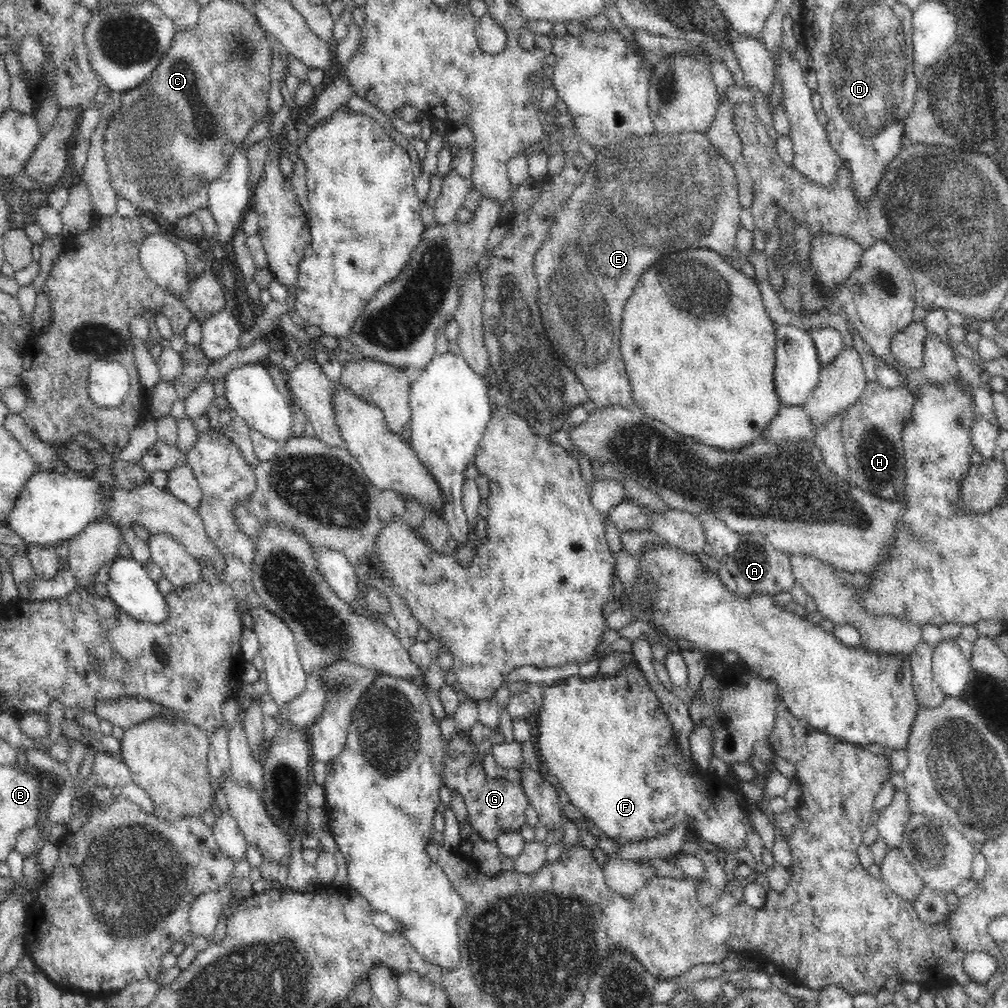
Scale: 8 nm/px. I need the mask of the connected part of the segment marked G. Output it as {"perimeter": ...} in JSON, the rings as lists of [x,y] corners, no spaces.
{"perimeter":[[[456,733],[446,743],[446,752],[443,758],[442,784],[450,790],[459,792],[467,806],[467,820],[470,821],[472,830],[476,830],[480,839],[496,840],[502,832],[519,831],[522,824],[526,824],[524,808],[528,806],[528,799],[522,787],[516,781],[506,779],[490,779],[486,777],[482,762],[474,761],[472,756],[476,752],[477,743],[470,743],[466,733]]]}

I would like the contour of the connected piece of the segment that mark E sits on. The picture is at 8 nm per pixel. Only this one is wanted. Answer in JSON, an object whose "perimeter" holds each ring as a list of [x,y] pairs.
{"perimeter":[[[684,132],[670,135],[624,135],[618,138],[618,142],[612,142],[608,146],[602,147],[602,150],[596,151],[596,160],[594,164],[589,165],[587,174],[583,177],[583,182],[574,186],[574,191],[570,199],[566,200],[562,212],[558,213],[556,221],[550,224],[549,230],[546,230],[546,236],[542,240],[542,246],[538,246],[534,254],[532,267],[534,267],[534,278],[538,281],[538,310],[540,318],[544,322],[548,340],[552,342],[553,349],[558,353],[560,360],[564,362],[566,368],[578,377],[587,392],[587,399],[596,405],[596,409],[614,407],[626,408],[628,402],[634,396],[634,386],[630,382],[628,371],[621,353],[621,326],[622,315],[626,301],[629,296],[635,293],[637,282],[641,276],[655,262],[662,260],[667,255],[684,249],[705,248],[715,250],[727,259],[727,256],[733,256],[735,253],[735,238],[737,235],[738,224],[740,224],[739,214],[741,204],[739,203],[739,189],[736,182],[736,173],[732,166],[722,159],[722,155],[714,149],[710,139],[705,133]]]}

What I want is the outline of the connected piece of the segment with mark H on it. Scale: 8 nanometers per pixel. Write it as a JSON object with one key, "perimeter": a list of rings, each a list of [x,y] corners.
{"perimeter":[[[871,381],[858,402],[846,410],[841,434],[849,484],[885,499],[894,499],[902,491],[906,468],[901,433],[904,422],[910,419],[914,402],[914,393],[903,386],[884,388]]]}

